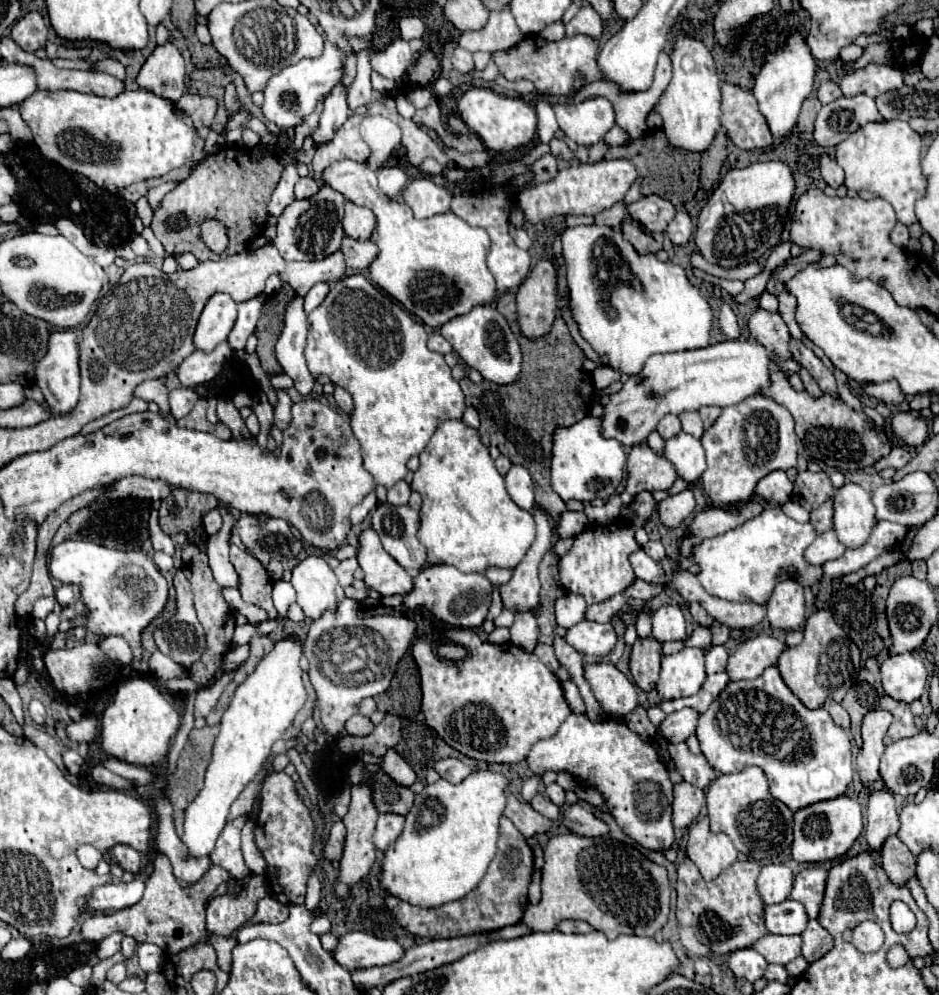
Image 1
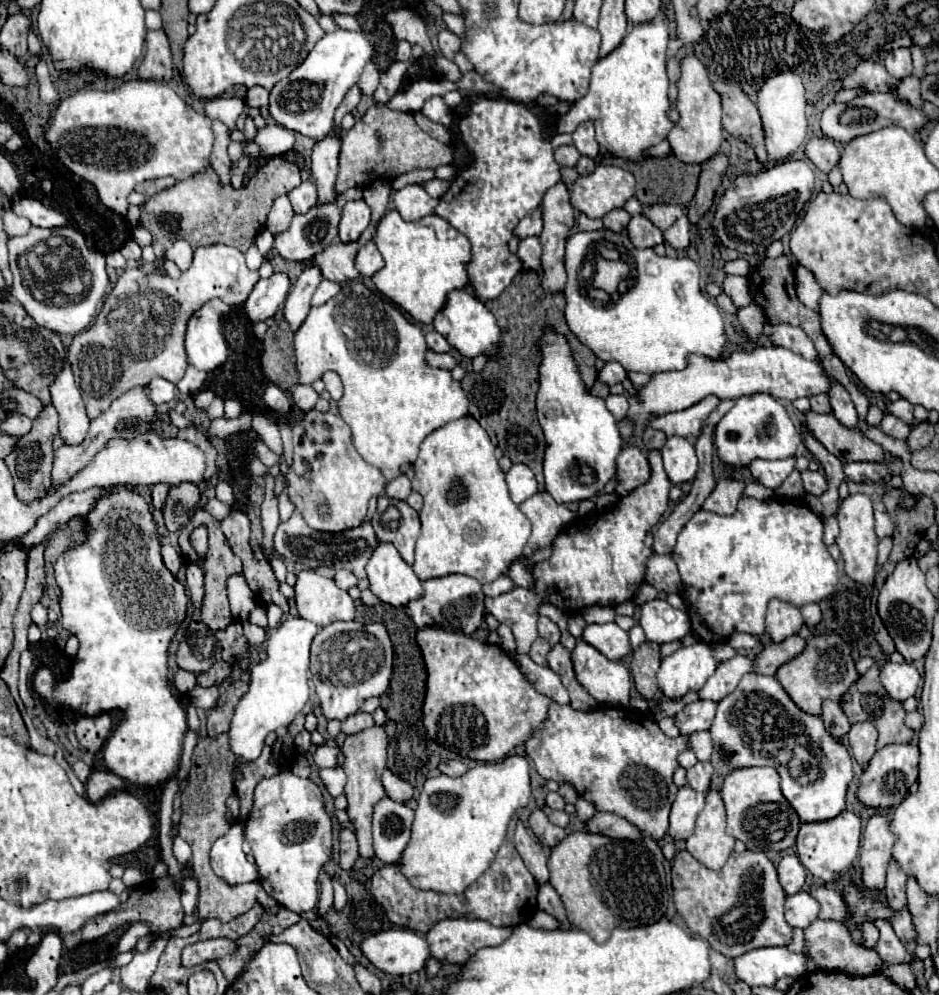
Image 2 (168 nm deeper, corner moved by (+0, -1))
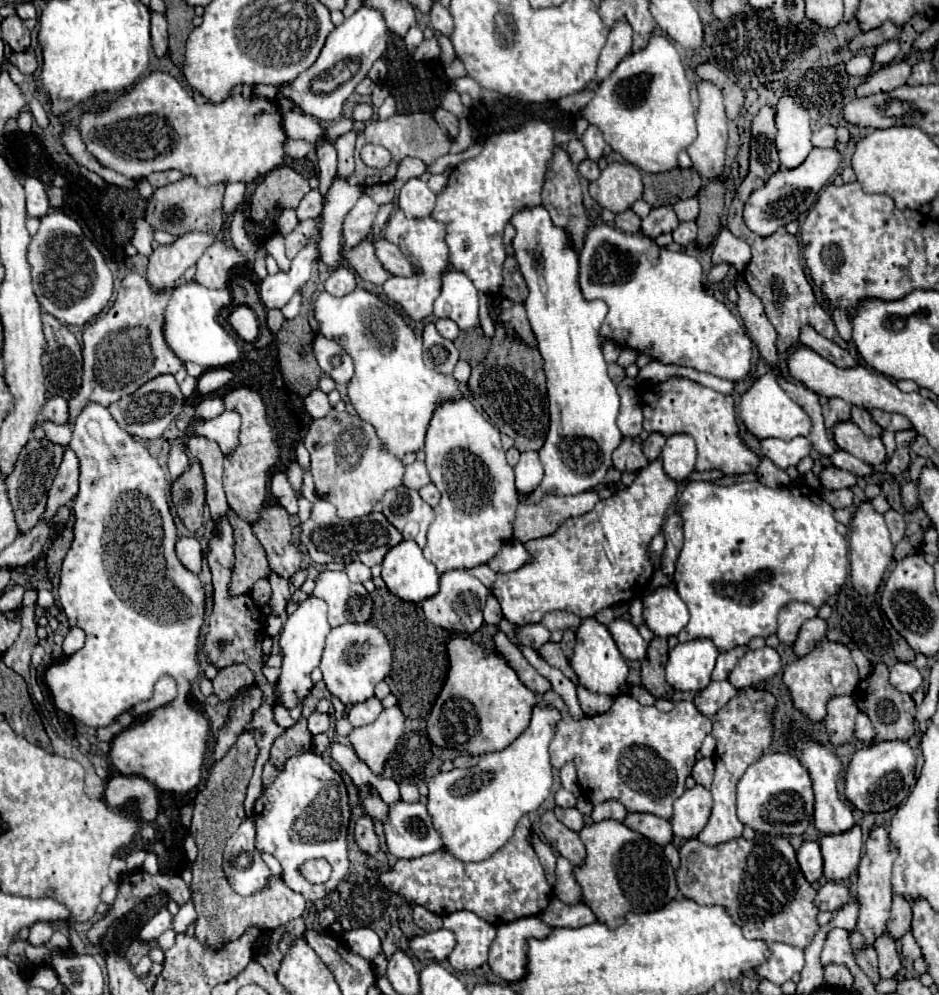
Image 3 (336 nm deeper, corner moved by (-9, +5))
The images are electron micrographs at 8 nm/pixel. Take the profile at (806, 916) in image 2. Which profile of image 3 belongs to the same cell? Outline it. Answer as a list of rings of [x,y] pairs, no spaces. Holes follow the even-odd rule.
[[[828,882],[818,890],[818,908],[820,910],[838,910],[842,908],[850,898],[850,888],[846,884]]]

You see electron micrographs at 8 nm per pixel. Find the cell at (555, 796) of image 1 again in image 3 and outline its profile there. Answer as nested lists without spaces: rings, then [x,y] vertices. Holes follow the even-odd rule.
[[[560,788],[560,790],[556,792],[556,804],[558,804],[560,808],[572,808],[572,806],[576,806],[576,798],[574,798],[574,794],[570,794],[568,790]]]

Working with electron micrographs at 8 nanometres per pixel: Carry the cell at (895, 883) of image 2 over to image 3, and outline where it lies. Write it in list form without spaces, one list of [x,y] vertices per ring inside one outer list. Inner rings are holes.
[[[896,896],[892,902],[892,914],[886,924],[886,932],[892,940],[900,940],[912,924],[912,902],[908,902],[902,896]]]

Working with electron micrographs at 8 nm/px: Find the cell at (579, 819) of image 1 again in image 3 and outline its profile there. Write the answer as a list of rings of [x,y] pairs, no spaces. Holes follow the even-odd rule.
[[[628,814],[624,824],[660,846],[672,842],[672,824],[666,818],[654,814]]]

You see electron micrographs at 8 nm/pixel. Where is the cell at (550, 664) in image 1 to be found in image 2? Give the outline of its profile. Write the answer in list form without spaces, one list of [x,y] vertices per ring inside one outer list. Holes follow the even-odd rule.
[[[537,638],[537,640],[533,642],[531,650],[529,650],[529,656],[531,656],[531,660],[533,660],[535,664],[547,666],[547,652],[549,652],[549,650],[551,650],[549,642],[545,642],[543,638]]]

